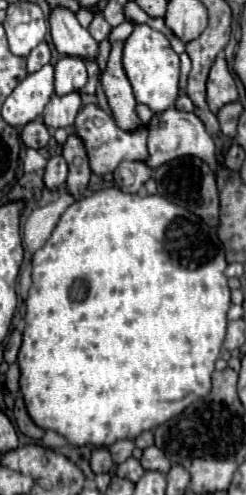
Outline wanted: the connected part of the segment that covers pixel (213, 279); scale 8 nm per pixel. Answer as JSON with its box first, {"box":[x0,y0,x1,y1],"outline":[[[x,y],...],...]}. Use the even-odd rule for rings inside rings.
{"box":[17,187,230,447],"outline":[[[112,187],[96,191],[90,197],[82,197],[74,205],[70,205],[60,217],[46,245],[38,249],[32,259],[32,287],[28,291],[26,317],[24,317],[26,329],[17,358],[20,368],[20,391],[24,395],[24,403],[32,421],[42,429],[58,431],[72,445],[92,443],[100,447],[104,445],[110,447],[118,439],[134,439],[140,433],[166,423],[174,415],[182,413],[196,399],[206,397],[212,389],[210,377],[214,373],[214,363],[220,357],[220,349],[226,335],[226,313],[230,309],[230,289],[226,275],[222,281],[224,269],[226,269],[224,251],[220,247],[218,257],[218,249],[212,243],[208,227],[204,233],[202,219],[198,219],[198,215],[194,215],[192,211],[186,211],[184,207],[178,207],[168,199],[162,199],[162,195],[140,197]],[[172,219],[174,219],[174,251],[168,251],[164,247],[164,239]]]}

